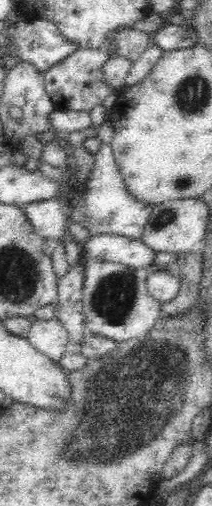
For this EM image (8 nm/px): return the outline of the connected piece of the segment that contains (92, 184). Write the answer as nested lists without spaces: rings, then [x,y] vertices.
[[[102,143],[95,154],[95,165],[92,178],[87,182],[80,200],[68,213],[68,234],[71,240],[78,244],[86,242],[90,235],[112,234],[128,237],[132,240],[140,239],[152,205],[144,205],[136,201],[128,191],[122,173],[113,157],[110,144]]]

